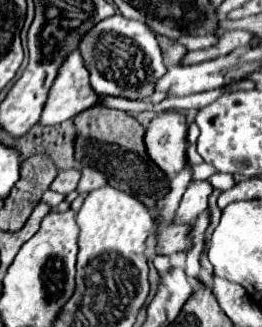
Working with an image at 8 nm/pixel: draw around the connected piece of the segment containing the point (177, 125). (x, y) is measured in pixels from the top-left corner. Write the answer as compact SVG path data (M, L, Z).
M171 110L157 114L145 132L145 146L149 158L163 170L165 178L173 178L185 164L187 148L185 116Z

